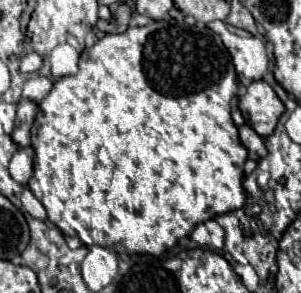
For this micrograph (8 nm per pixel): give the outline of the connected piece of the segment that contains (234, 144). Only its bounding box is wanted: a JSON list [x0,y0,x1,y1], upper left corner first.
[27,22,247,256]

